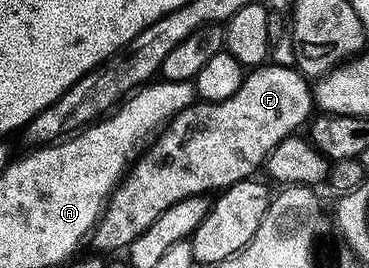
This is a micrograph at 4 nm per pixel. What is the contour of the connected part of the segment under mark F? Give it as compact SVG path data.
M269 62L263 68L257 68L249 71L244 78L242 90L238 90L238 94L234 94L234 98L230 98L226 102L218 102L217 104L205 104L197 102L192 108L182 110L180 114L169 121L168 125L154 140L148 145L146 151L131 165L130 171L117 186L116 191L111 195L111 200L104 209L103 216L100 217L96 229L90 237L90 244L93 244L100 252L120 252L131 249L132 244L142 238L142 234L146 234L146 230L150 230L150 226L154 226L154 222L158 222L158 218L162 218L162 214L166 214L166 210L170 210L170 206L178 206L178 202L186 202L195 196L207 197L208 192L211 194L219 194L226 188L233 188L235 184L241 184L244 180L253 179L257 175L256 171L263 169L268 162L268 156L271 154L283 140L288 136L299 133L300 127L307 125L314 116L314 88L310 83L309 77L295 67L283 68L280 64Z

